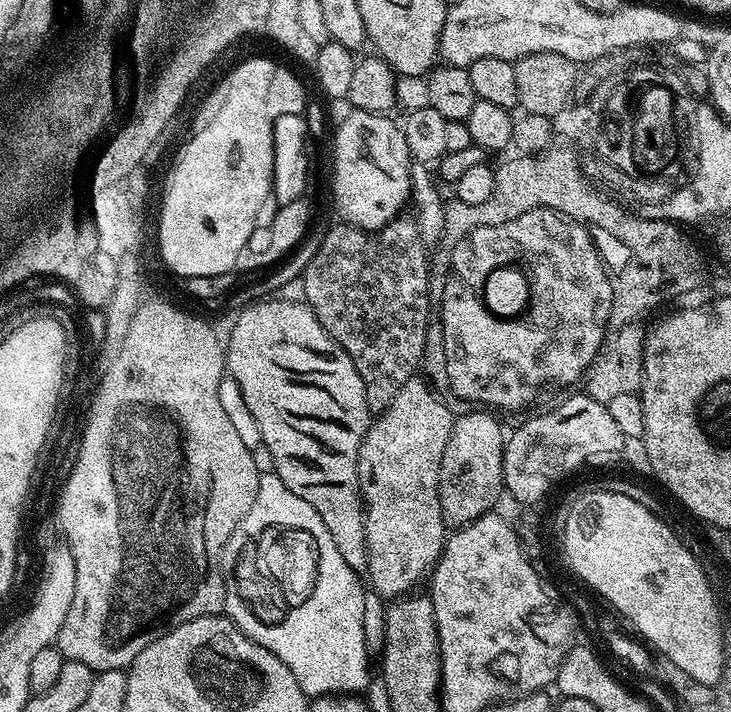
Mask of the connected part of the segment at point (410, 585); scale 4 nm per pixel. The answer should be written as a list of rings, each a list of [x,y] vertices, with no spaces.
[[[419,375],[408,379],[406,386],[398,390],[394,402],[384,413],[371,421],[368,433],[358,454],[358,478],[360,494],[364,501],[364,529],[368,551],[367,583],[385,601],[411,593],[420,579],[427,577],[444,553],[446,525],[440,501],[440,463],[446,454],[446,442],[452,437],[454,415],[428,389]]]

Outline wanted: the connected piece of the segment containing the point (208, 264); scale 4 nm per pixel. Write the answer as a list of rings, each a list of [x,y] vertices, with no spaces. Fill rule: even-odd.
[[[264,56],[244,60],[221,78],[213,92],[211,89],[205,95],[200,128],[194,132],[176,176],[171,178],[168,208],[163,211],[163,253],[168,255],[168,264],[174,266],[173,277],[233,271],[240,264],[241,253],[249,247],[248,239],[255,234],[264,207],[273,199],[274,136],[268,136],[268,108],[264,108],[264,100],[268,100],[268,80],[272,80],[272,63]]]

